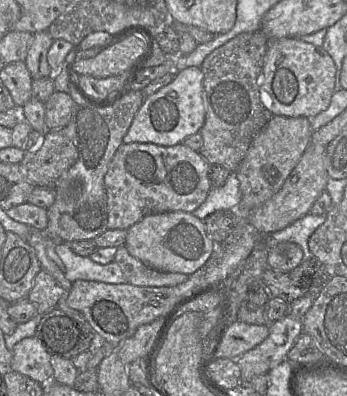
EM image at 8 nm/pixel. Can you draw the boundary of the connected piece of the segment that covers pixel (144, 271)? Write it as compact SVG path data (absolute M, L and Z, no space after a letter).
M124 245L117 247L114 262L121 268L128 284L137 287L171 287L189 278L183 273L160 272L147 267L131 256Z

